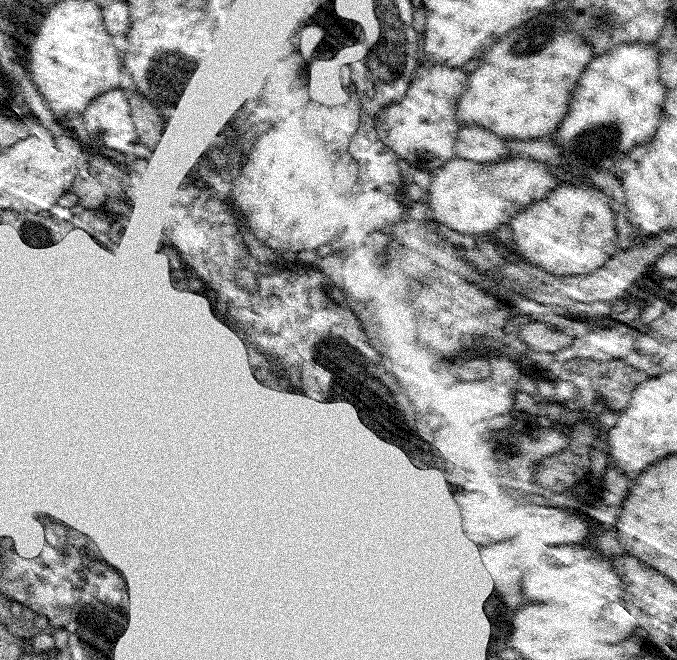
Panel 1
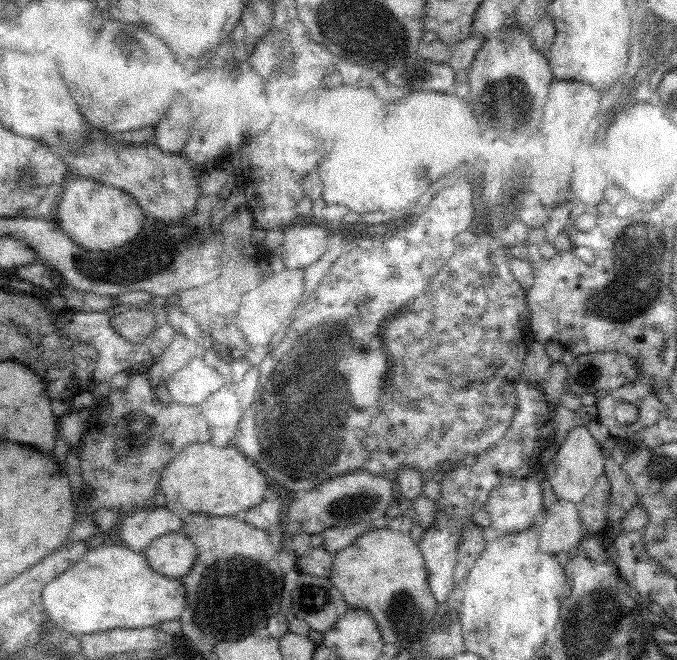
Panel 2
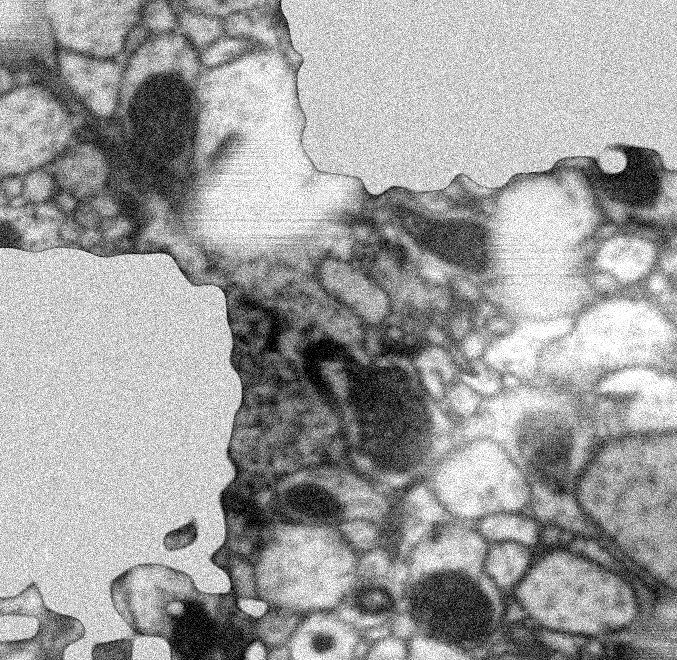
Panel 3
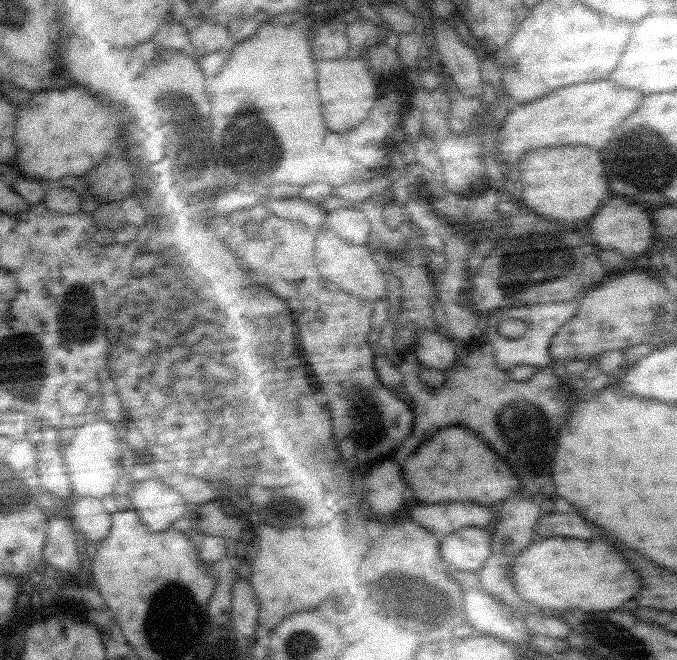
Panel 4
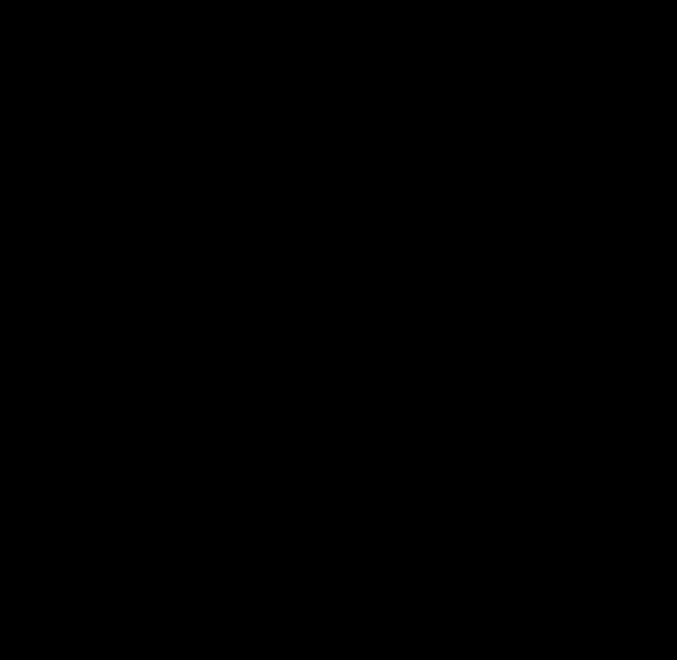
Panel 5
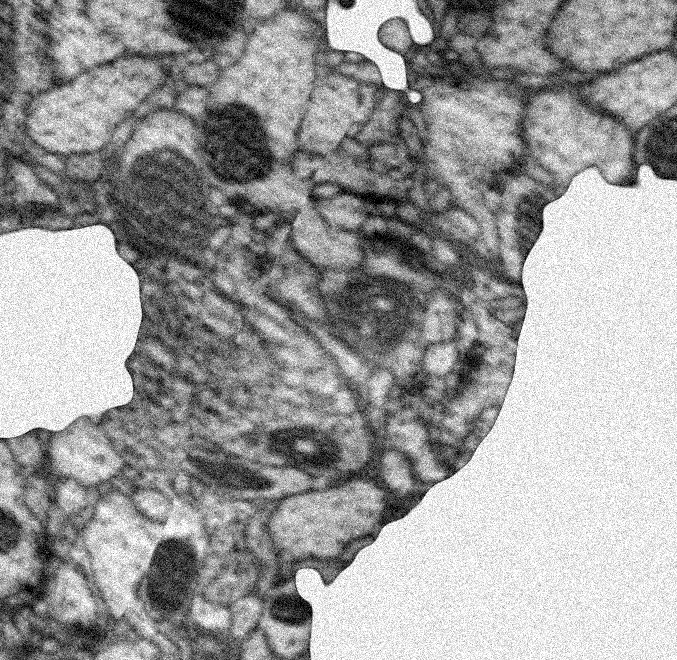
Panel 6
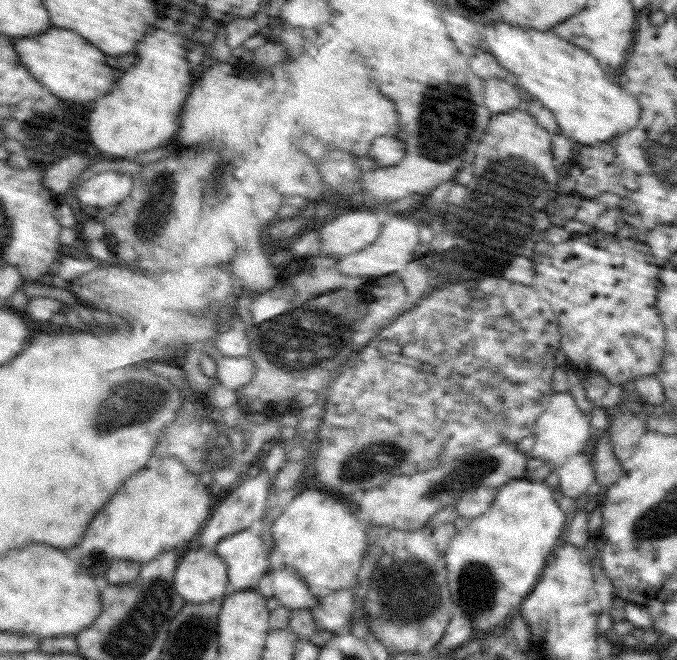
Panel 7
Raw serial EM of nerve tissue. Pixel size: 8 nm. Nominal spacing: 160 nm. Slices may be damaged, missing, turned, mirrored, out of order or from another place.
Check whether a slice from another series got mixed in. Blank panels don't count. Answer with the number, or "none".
none

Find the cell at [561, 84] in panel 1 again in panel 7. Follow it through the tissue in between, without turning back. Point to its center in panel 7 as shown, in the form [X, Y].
[111, 11]

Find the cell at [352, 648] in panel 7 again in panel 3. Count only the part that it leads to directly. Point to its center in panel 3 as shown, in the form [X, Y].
[321, 645]

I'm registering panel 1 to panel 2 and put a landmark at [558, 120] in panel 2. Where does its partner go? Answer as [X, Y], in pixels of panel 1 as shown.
[118, 113]

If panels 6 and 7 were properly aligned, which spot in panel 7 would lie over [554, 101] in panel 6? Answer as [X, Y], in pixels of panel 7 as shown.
[162, 94]

